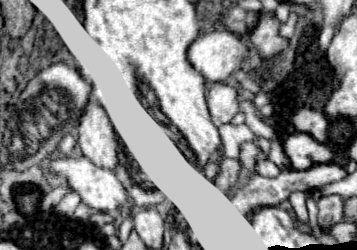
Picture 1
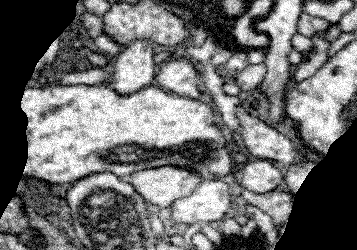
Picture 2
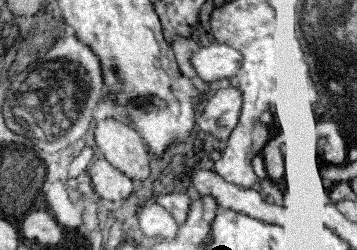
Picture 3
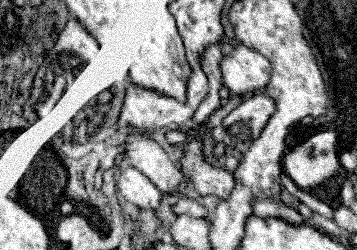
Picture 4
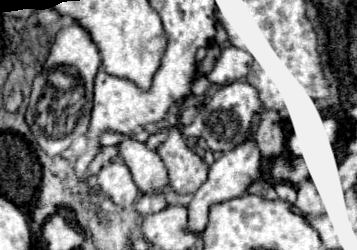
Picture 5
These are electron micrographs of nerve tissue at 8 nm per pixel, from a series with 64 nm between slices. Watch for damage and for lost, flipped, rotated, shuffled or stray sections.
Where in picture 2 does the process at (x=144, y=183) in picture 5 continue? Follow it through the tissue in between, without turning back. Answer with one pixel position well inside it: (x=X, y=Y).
(x=160, y=186)

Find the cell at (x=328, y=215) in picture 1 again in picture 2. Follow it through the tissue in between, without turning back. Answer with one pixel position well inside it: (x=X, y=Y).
(x=308, y=24)

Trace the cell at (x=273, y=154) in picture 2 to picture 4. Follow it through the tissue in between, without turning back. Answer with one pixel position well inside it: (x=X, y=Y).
(x=183, y=206)

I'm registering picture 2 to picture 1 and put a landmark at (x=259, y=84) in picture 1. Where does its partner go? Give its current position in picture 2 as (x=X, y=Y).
(x=173, y=41)

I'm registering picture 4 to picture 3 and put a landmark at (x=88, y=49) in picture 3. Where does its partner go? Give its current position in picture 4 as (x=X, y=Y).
(x=88, y=41)

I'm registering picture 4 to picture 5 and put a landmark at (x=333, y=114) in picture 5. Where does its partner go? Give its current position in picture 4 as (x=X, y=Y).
(x=333, y=128)

